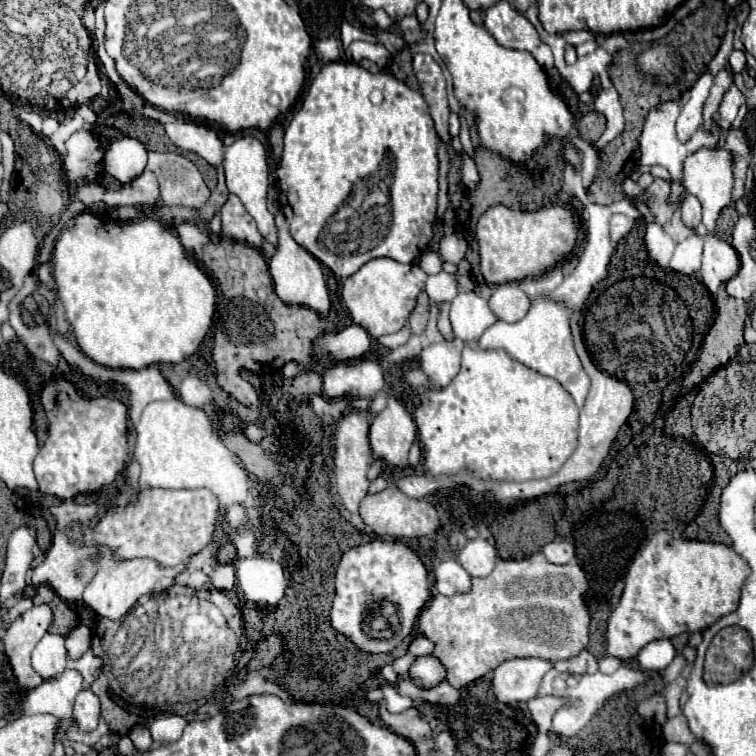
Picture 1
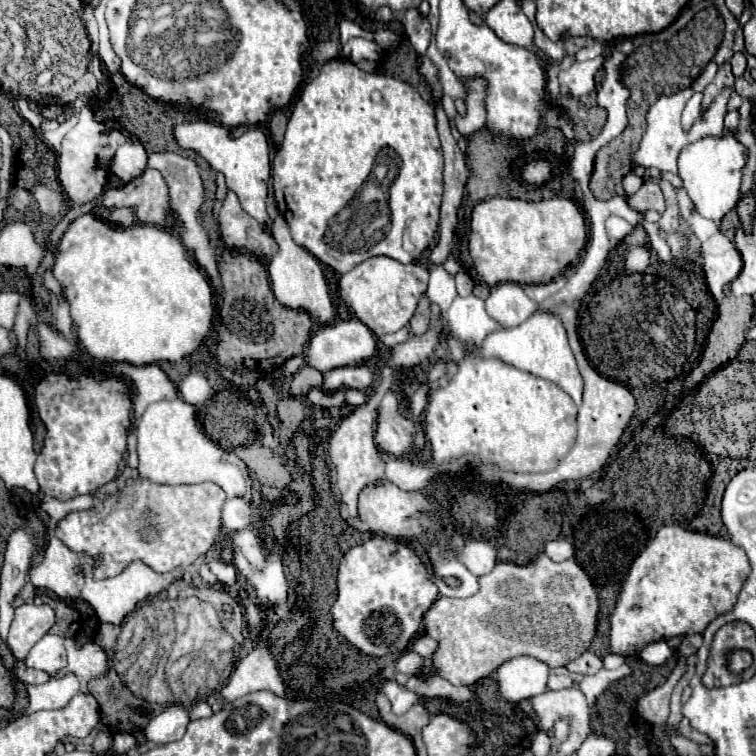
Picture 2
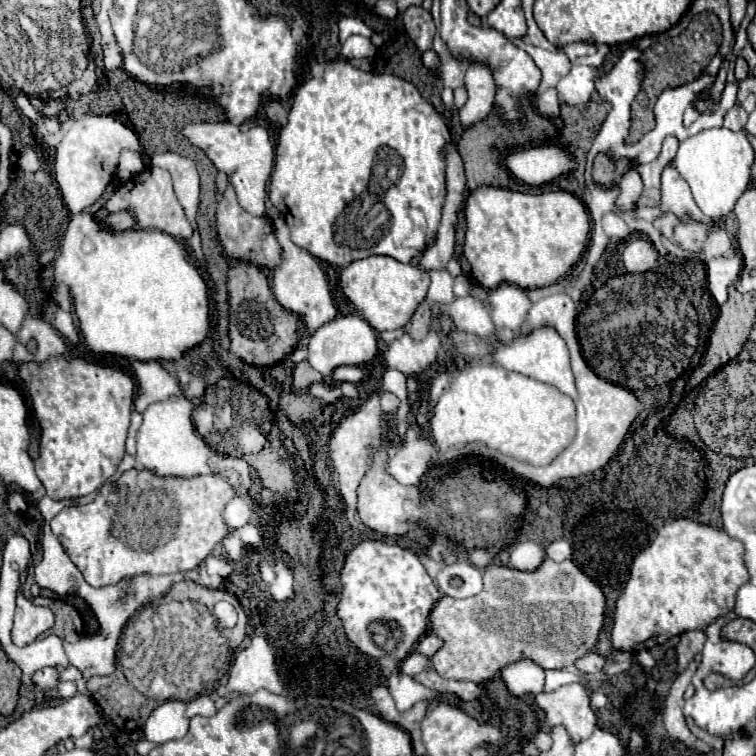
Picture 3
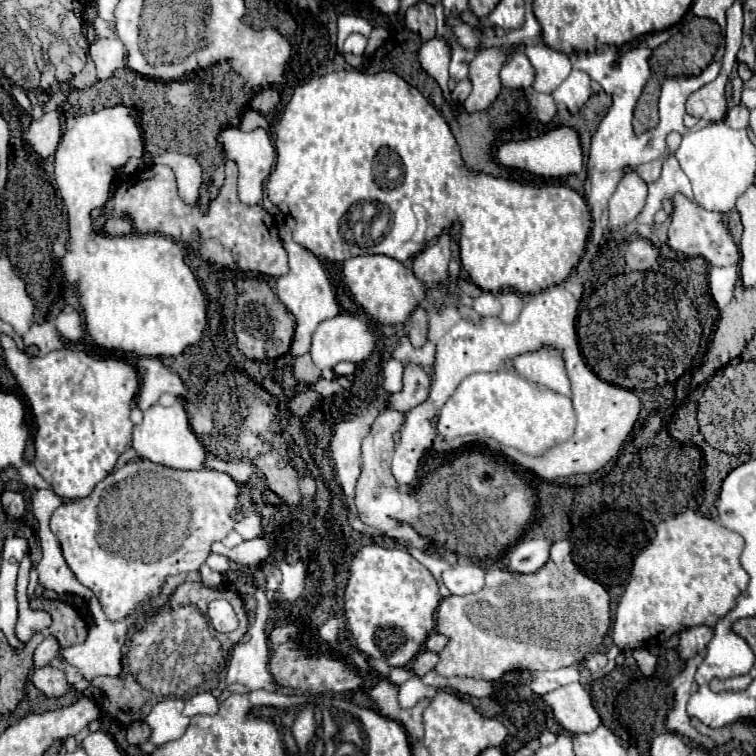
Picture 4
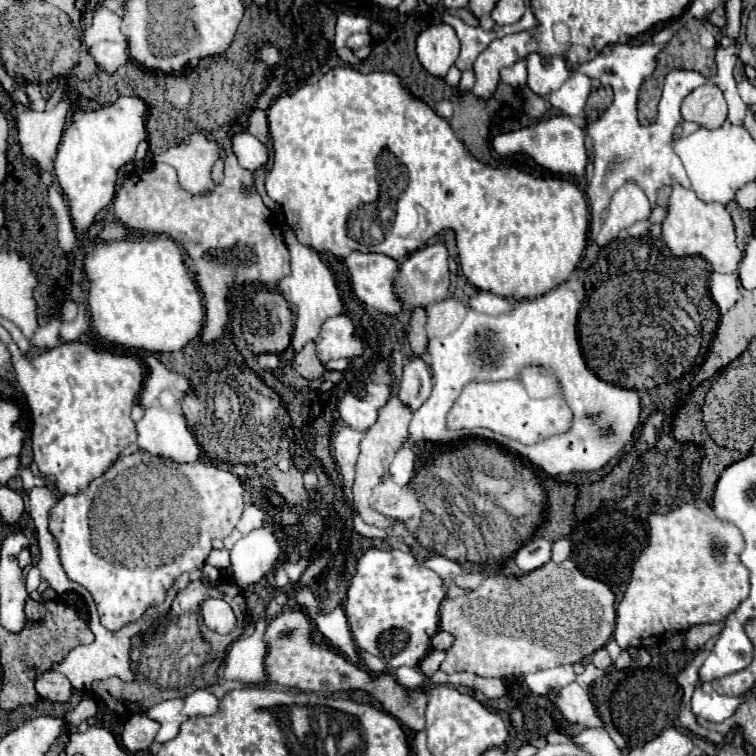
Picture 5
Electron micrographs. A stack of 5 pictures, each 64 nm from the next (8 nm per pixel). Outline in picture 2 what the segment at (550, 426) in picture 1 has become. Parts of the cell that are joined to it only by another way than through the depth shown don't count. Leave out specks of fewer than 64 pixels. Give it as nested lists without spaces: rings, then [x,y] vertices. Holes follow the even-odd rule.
[[[466,352],[460,362],[460,370],[450,378],[450,382],[428,394],[424,434],[430,444],[434,464],[452,462],[464,454],[474,454],[484,464],[494,464],[502,470],[550,472],[570,452],[576,440],[576,414],[578,408],[574,400],[554,382],[518,370],[498,358],[484,358],[478,352]]]

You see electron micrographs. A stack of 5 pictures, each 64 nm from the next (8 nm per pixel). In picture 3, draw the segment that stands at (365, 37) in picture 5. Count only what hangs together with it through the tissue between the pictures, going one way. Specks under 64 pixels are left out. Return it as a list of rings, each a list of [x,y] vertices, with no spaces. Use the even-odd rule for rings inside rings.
[[[350,36],[342,44],[342,56],[344,58],[372,58],[376,54],[376,46],[364,38],[364,36]]]

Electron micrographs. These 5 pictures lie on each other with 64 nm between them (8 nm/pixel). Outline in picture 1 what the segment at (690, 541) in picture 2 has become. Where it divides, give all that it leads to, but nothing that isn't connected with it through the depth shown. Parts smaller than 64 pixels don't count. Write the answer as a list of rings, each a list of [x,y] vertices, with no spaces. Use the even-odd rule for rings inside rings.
[[[668,530],[656,532],[636,554],[618,606],[606,628],[606,654],[632,660],[652,640],[682,632],[702,632],[740,604],[740,588],[748,578],[748,564],[724,544],[674,538]]]

